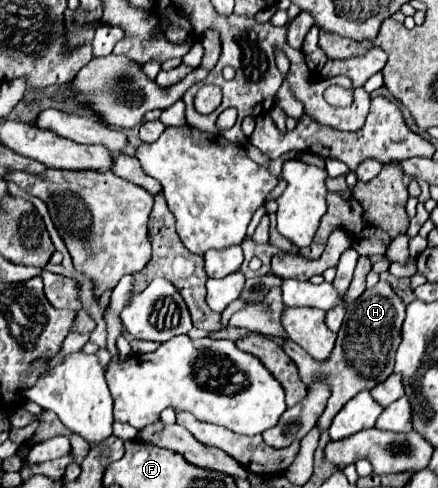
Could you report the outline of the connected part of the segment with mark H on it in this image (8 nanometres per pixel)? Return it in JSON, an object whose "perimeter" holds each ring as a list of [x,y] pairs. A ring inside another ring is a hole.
{"perimeter":[[[379,281],[373,289],[365,289],[365,293],[359,299],[349,303],[329,361],[313,361],[313,357],[309,357],[309,353],[305,353],[295,341],[291,341],[289,337],[283,339],[281,347],[295,361],[299,377],[305,383],[305,387],[309,389],[311,383],[321,381],[327,383],[331,389],[331,397],[325,405],[325,411],[317,419],[317,427],[321,433],[329,429],[333,417],[341,411],[341,407],[349,399],[353,399],[363,389],[373,389],[393,373],[393,357],[401,341],[403,319],[405,319],[405,303],[393,293],[389,283]]]}

